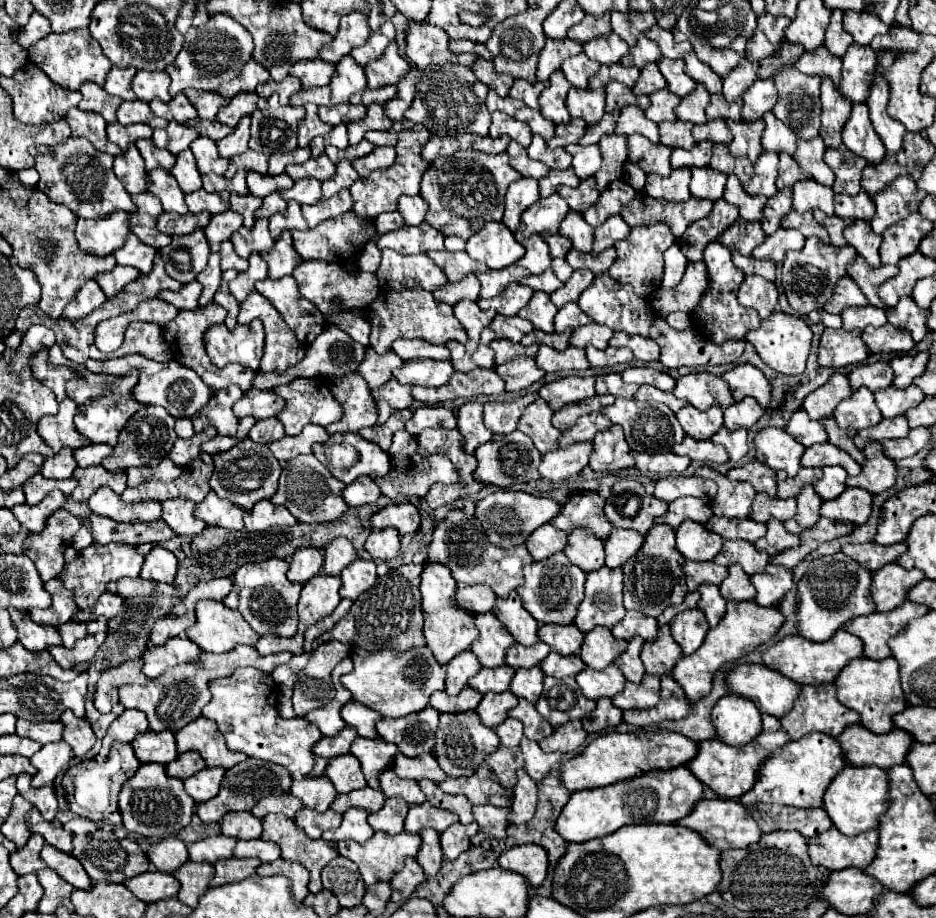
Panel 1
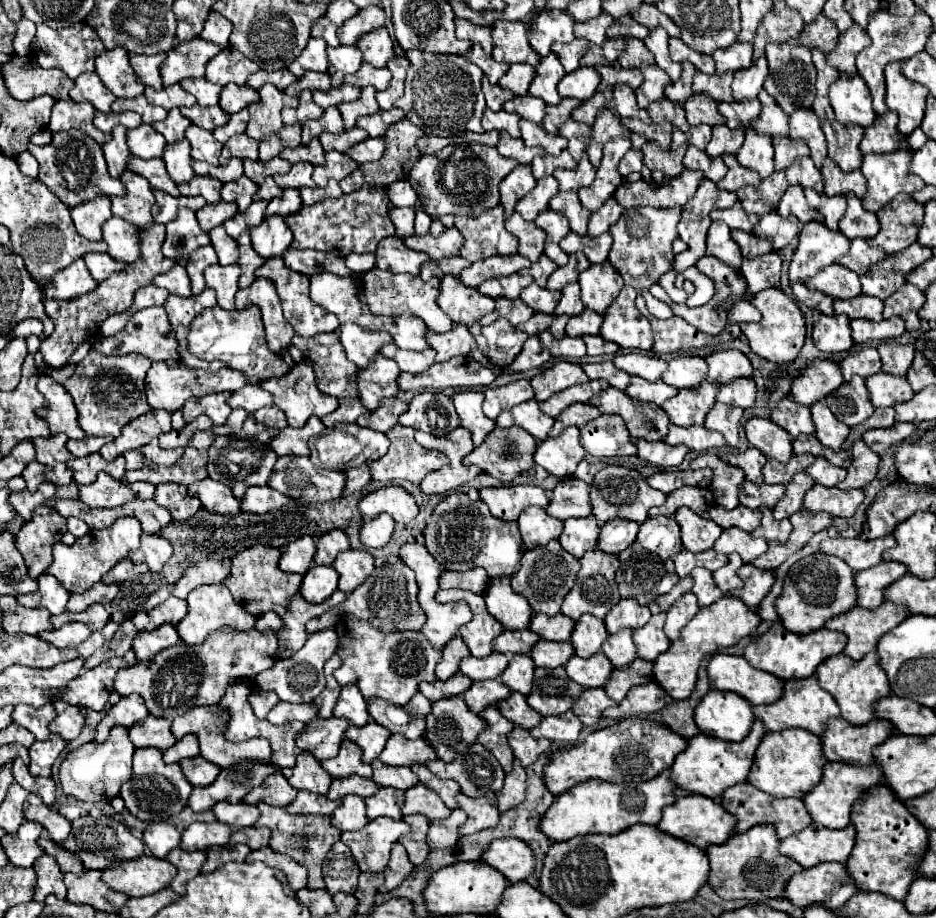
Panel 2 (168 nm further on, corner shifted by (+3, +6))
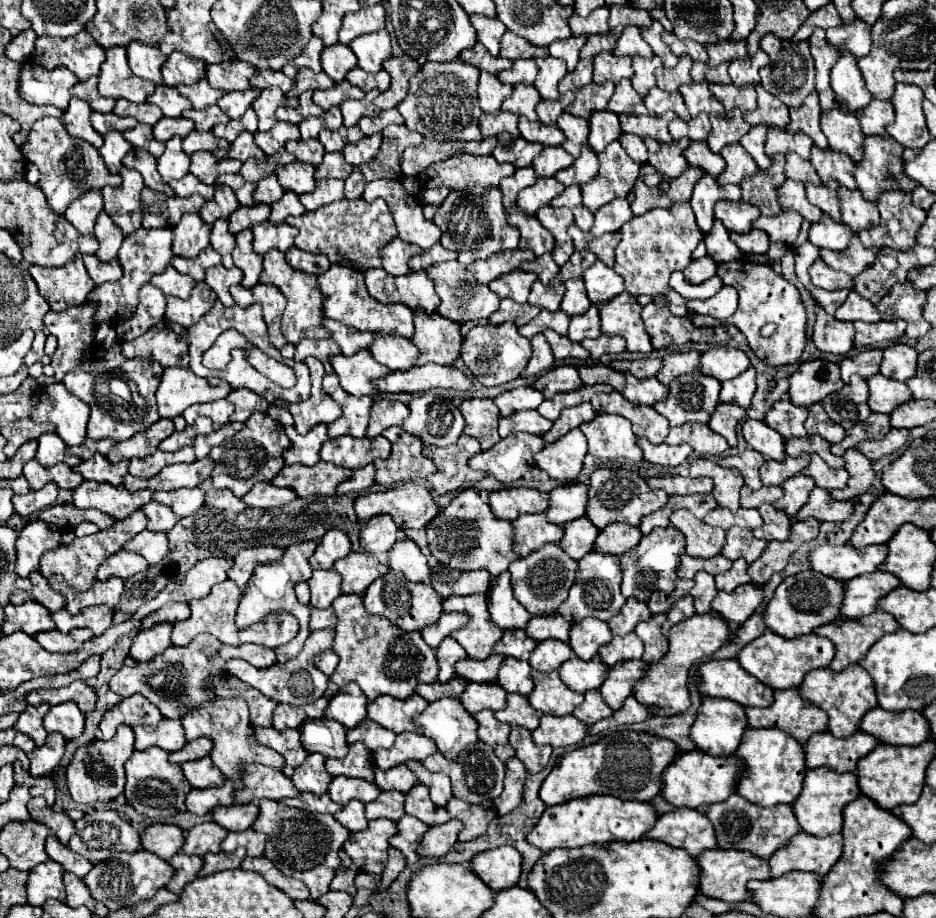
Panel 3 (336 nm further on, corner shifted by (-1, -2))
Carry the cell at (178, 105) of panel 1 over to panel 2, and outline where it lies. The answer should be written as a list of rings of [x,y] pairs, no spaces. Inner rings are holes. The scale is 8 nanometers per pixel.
[[[174,84],[170,88],[162,88],[155,90],[146,86],[144,95],[150,104],[158,104],[164,110],[172,110],[172,108],[182,108],[182,106],[194,106],[196,100],[192,94],[188,94],[186,90],[180,88],[180,84]]]

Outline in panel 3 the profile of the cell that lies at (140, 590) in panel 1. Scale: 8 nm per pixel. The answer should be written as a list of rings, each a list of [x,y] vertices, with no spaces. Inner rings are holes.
[[[120,550],[114,556],[110,556],[108,560],[104,560],[104,564],[98,568],[96,578],[98,580],[108,580],[110,576],[118,576],[118,578],[130,578],[136,572],[144,572],[148,568],[148,562],[138,556],[136,552],[128,552],[128,550]]]

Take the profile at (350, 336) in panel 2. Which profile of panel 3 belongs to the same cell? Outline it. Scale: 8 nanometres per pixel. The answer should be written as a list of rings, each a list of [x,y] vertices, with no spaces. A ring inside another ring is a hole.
[[[322,318],[322,326],[326,330],[330,330],[330,338],[342,348],[342,352],[346,356],[352,356],[354,352],[362,350],[362,348],[368,348],[374,340],[374,334],[372,332],[362,332],[362,330],[356,330],[356,328],[350,328],[338,320],[330,320],[330,318]]]

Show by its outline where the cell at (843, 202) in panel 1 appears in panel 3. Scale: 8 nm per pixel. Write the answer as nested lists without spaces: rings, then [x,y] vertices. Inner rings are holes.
[[[812,146],[812,160],[810,162],[816,168],[822,182],[828,182],[832,178],[846,188],[856,188],[856,182],[852,176],[854,160],[850,160],[850,156],[844,156],[842,152],[834,152],[830,148],[820,150],[818,146]]]

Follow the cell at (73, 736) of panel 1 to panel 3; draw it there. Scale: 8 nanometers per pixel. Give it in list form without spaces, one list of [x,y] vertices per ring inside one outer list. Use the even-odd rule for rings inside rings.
[[[62,702],[48,710],[44,718],[44,728],[48,732],[60,732],[66,740],[72,740],[84,730],[84,714],[78,710],[76,702]]]

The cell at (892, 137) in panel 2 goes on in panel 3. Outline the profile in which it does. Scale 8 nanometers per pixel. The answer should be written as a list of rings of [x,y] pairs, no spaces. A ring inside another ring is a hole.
[[[872,98],[872,102],[856,114],[858,114],[858,120],[860,120],[862,132],[866,136],[870,136],[870,134],[888,136],[886,134],[886,124],[894,122],[894,106],[892,106],[890,100]]]

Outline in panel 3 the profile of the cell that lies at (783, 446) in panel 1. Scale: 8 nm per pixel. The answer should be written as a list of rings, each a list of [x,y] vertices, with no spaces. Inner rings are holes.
[[[746,420],[742,424],[742,436],[748,446],[752,446],[756,452],[760,452],[766,458],[782,460],[786,456],[782,436],[778,436],[778,432],[774,432],[766,422]]]

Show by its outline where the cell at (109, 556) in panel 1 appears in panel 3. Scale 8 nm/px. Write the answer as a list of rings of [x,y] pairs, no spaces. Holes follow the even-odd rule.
[[[136,510],[136,512],[132,512],[128,518],[114,522],[114,524],[112,524],[110,528],[106,528],[106,530],[100,530],[100,532],[96,532],[96,534],[92,534],[92,536],[76,538],[72,544],[62,544],[62,546],[58,546],[58,548],[54,548],[54,550],[50,550],[50,552],[46,552],[46,554],[42,556],[42,560],[40,560],[40,572],[42,572],[46,578],[48,578],[50,574],[62,574],[62,576],[66,578],[66,582],[68,582],[72,588],[76,588],[76,590],[86,590],[86,588],[90,588],[90,586],[94,584],[98,566],[100,566],[108,556],[112,556],[114,552],[122,550],[122,546],[124,546],[128,540],[132,540],[132,536],[136,536],[138,532],[142,532],[142,530],[146,528],[146,522],[148,522],[146,514],[144,514],[142,510]]]

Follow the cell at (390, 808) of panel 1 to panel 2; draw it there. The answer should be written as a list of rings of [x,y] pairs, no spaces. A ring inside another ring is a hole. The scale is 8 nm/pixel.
[[[380,788],[378,794],[364,800],[366,802],[366,816],[370,820],[378,816],[388,816],[392,820],[402,820],[402,802],[404,792],[398,788]]]

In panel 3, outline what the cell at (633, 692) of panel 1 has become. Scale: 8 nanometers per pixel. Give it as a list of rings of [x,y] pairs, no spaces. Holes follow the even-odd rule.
[[[622,660],[608,670],[608,678],[600,686],[600,694],[612,710],[622,708],[624,700],[632,694],[634,682],[644,676],[646,666],[648,664],[644,660]]]

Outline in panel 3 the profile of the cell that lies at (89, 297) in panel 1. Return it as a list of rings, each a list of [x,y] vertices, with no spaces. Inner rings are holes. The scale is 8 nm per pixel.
[[[74,256],[74,260],[66,262],[62,268],[42,268],[32,264],[28,272],[34,276],[40,294],[46,296],[46,302],[56,312],[70,306],[82,306],[94,290],[94,282],[82,264],[82,256]]]

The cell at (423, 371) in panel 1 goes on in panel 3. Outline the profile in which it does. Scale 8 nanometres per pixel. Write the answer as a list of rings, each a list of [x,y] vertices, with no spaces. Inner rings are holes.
[[[374,332],[374,342],[370,344],[370,352],[374,360],[390,370],[406,370],[416,366],[418,360],[418,348],[414,344],[398,334],[382,336],[380,332]]]

